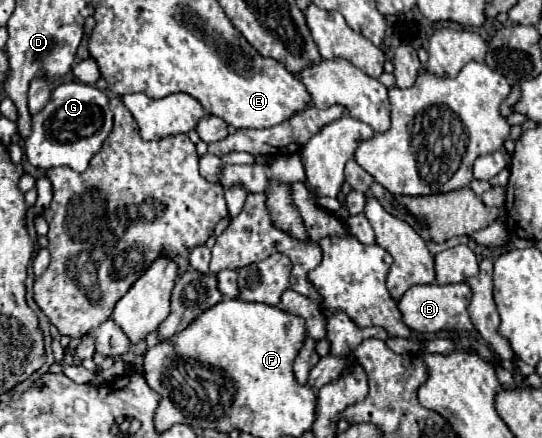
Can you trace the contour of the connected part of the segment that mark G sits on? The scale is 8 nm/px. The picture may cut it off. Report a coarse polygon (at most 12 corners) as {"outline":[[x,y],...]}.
{"outline":[[59,85],[31,119],[33,167],[85,171],[113,127],[105,91]]}

